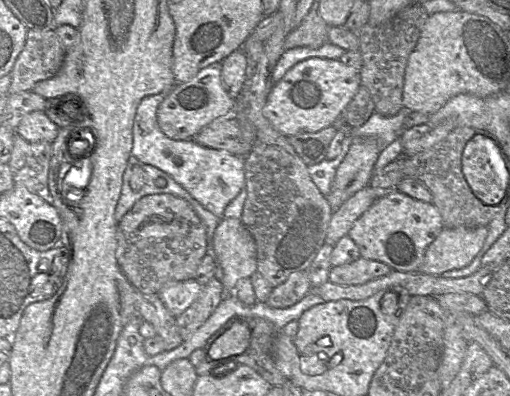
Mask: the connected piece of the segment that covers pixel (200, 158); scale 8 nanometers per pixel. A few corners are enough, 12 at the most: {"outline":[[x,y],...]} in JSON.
{"outline":[[139,103],[131,155],[170,175],[221,219],[245,188],[245,157],[173,140]]}

